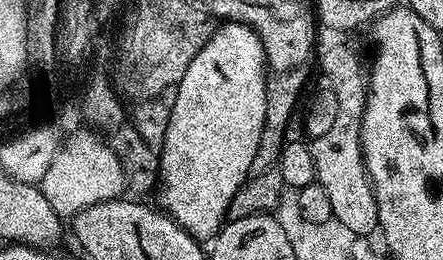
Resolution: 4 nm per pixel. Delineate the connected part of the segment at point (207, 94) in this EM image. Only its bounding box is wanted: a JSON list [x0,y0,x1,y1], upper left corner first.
[158,21,269,241]

